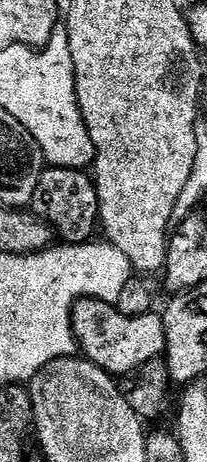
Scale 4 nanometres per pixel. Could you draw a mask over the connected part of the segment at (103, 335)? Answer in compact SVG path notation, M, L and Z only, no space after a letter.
M79 298L72 309L72 331L79 353L113 376L127 376L150 360L167 351L166 328L159 313L143 314L140 318L122 316L111 302L97 298Z

